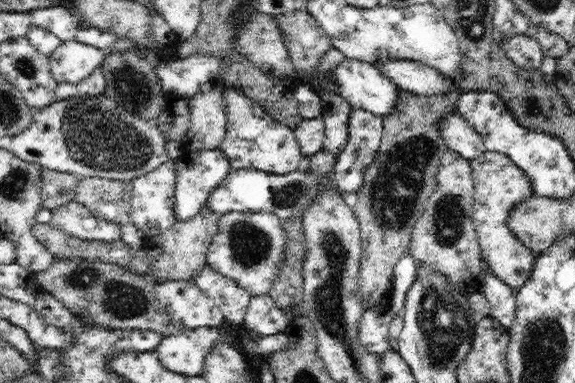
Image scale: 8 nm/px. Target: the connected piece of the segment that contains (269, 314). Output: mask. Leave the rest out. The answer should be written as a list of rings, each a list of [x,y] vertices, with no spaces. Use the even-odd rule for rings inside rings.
[[[269,295],[251,297],[244,324],[255,335],[267,336],[284,333],[288,325],[285,312],[279,309]]]

